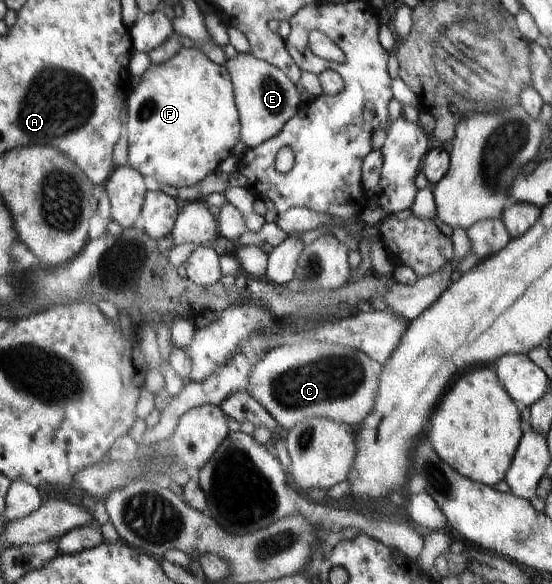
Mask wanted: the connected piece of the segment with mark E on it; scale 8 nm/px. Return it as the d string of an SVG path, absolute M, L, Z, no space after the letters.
M238 53L232 60L228 59L225 68L231 78L235 104L239 114L240 137L239 141L248 149L260 146L262 142L270 140L281 132L284 127L297 113L302 102L300 94L296 90L296 84L280 68L268 64L264 60L255 58L251 53Z

